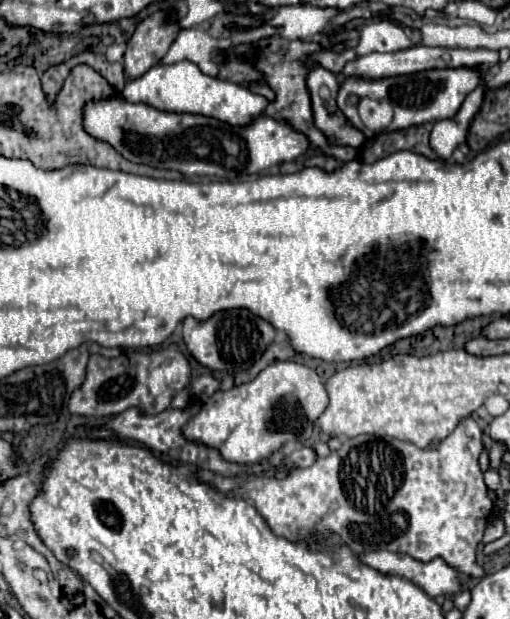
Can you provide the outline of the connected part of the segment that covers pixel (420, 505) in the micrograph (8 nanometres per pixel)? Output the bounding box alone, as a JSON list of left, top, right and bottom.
[195,416,493,578]

